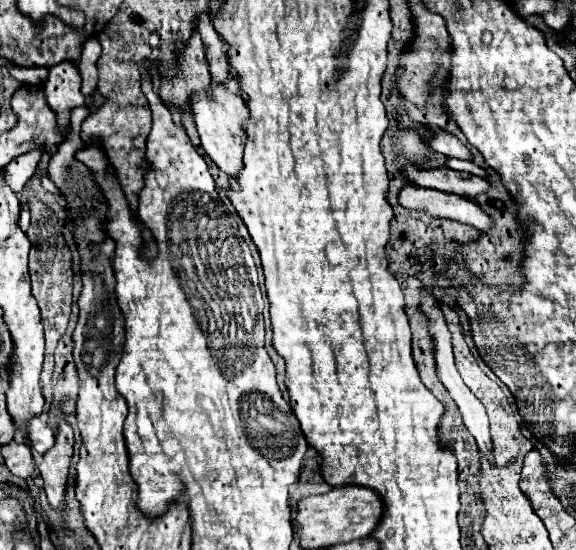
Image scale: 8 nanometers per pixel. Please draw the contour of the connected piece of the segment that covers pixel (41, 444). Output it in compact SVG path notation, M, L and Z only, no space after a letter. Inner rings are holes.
M30 418L26 424L26 440L30 448L38 454L44 454L54 444L52 428L46 424L46 418Z

